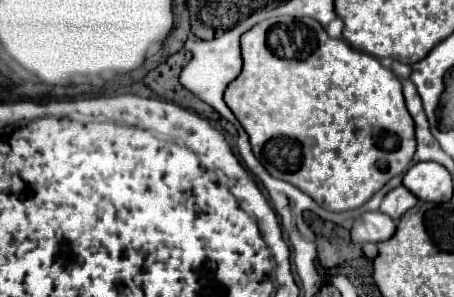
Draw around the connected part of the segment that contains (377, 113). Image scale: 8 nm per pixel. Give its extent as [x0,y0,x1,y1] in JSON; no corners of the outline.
[225,17,415,213]

